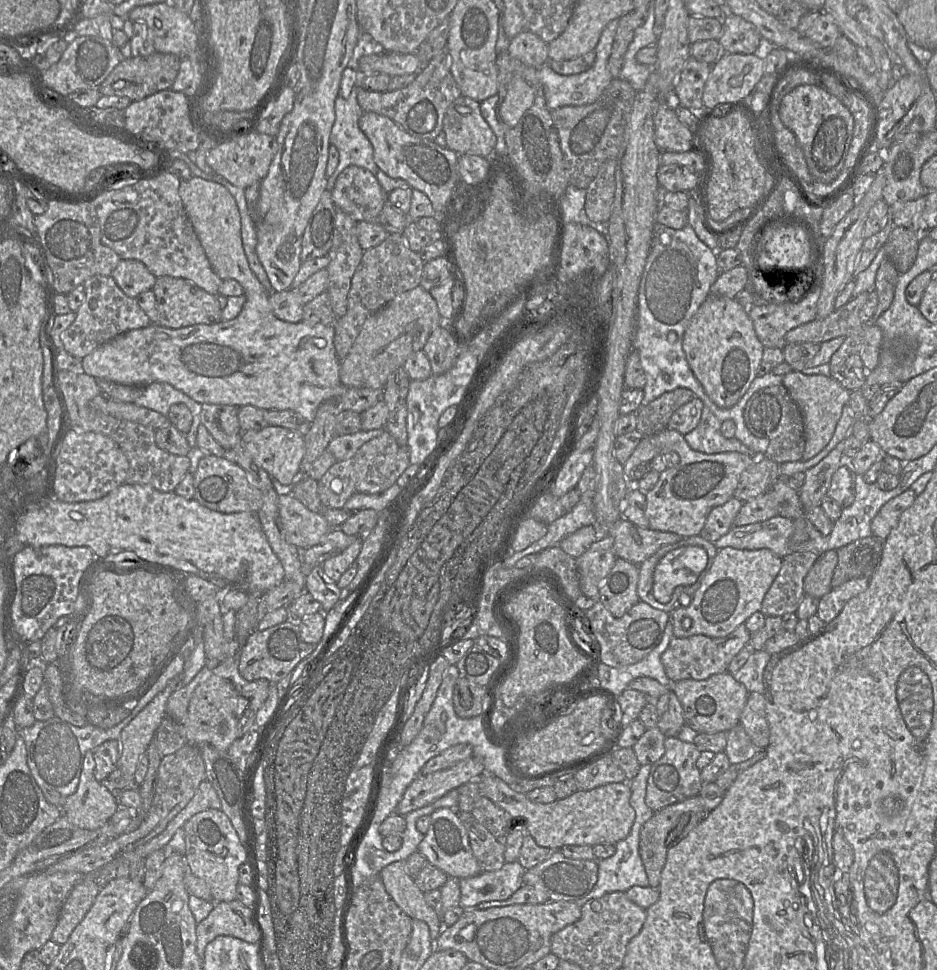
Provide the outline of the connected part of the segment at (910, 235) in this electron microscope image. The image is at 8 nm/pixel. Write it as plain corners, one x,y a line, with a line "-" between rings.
893,227
883,251
899,274
906,273
913,265
918,249
920,233
909,231
902,227

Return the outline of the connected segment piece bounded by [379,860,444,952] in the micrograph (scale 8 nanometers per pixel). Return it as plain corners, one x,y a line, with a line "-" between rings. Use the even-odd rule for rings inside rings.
400,860
384,867
379,873
387,893
413,920
421,920
430,928
433,952
438,951
435,942
444,928
436,910
429,906
415,880
408,874
407,861

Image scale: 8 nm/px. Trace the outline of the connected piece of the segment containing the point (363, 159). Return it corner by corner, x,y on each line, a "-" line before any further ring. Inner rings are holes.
359,83
352,88
350,95
347,98
343,98
338,95
334,103
335,121
330,132
329,141
330,144
334,145
338,150
339,162
335,171
327,180
326,190
332,192
338,176
345,168
349,166
357,166
370,171
376,177
382,189
386,193
390,193
391,191
397,188
404,188
404,189
409,188
410,186
405,180
389,177
383,171
381,171
381,169
376,165
373,158
373,147
369,139
359,128
358,124
360,117
364,113
364,111
358,104
357,100
358,89
359,89

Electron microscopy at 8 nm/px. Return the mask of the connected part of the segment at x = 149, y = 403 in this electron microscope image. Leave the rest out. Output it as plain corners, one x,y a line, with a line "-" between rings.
153,382
144,386
143,393
133,402
135,405
156,411
167,416
172,405
182,403
187,406
192,415
192,424
185,434
190,448
196,446
196,434
200,423
202,404
196,402
185,393
167,383

